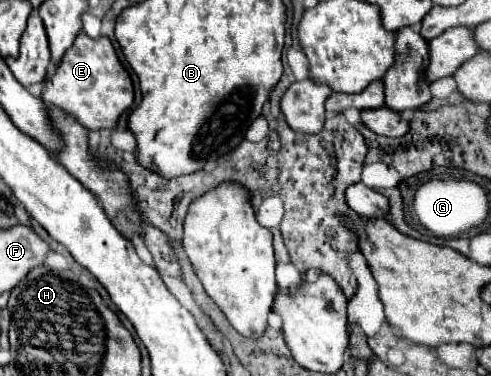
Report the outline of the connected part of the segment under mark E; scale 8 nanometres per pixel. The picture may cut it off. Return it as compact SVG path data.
M78 33L74 45L56 65L56 71L46 77L42 99L54 107L60 107L64 113L74 115L86 129L112 129L118 117L132 105L134 87L108 37L90 39L88 35Z

